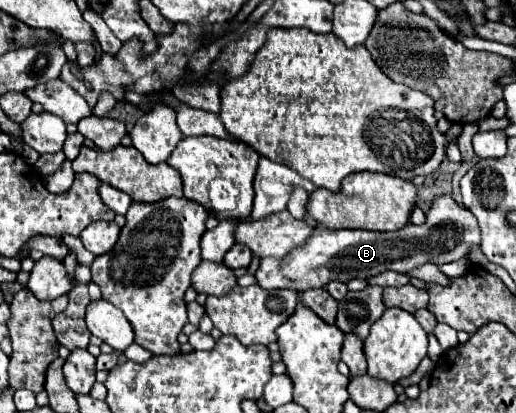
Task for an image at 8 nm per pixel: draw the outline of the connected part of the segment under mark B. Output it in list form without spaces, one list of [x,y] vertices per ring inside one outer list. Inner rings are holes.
[[[444,195],[434,201],[432,209],[426,215],[424,225],[408,223],[406,227],[392,233],[360,231],[360,229],[330,231],[318,227],[312,239],[304,243],[304,247],[296,247],[296,251],[290,251],[284,259],[276,257],[260,259],[260,267],[254,275],[256,283],[268,291],[274,289],[306,291],[306,289],[326,287],[330,281],[348,283],[350,279],[370,279],[384,271],[408,273],[410,269],[420,267],[424,263],[442,265],[466,259],[474,245],[480,245],[480,229],[476,217],[468,209],[458,207],[452,195]]]

